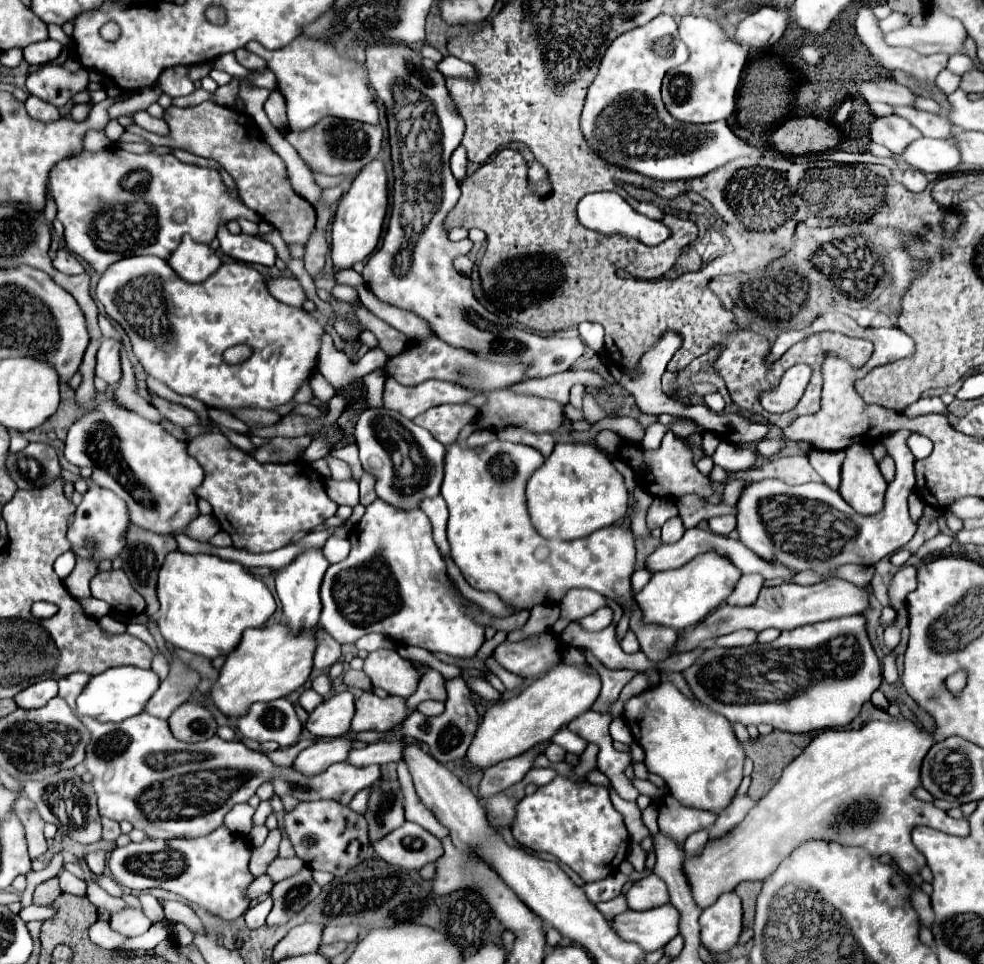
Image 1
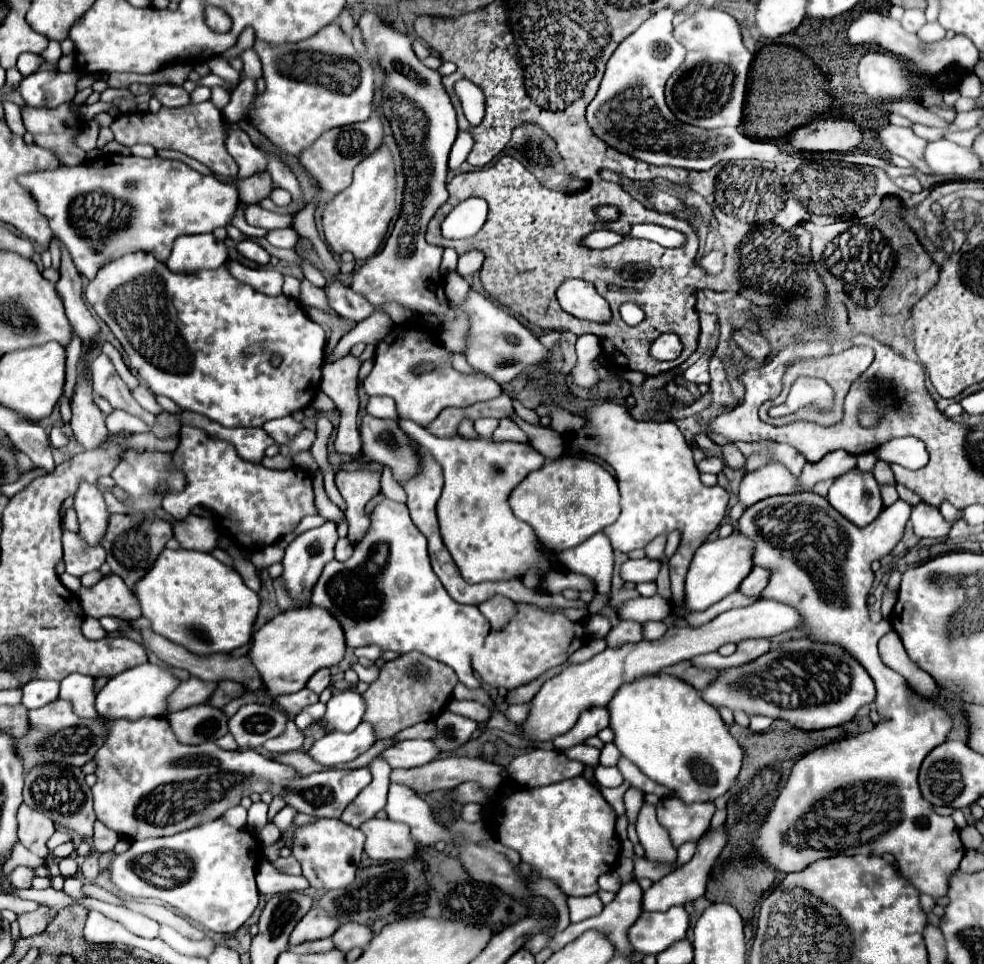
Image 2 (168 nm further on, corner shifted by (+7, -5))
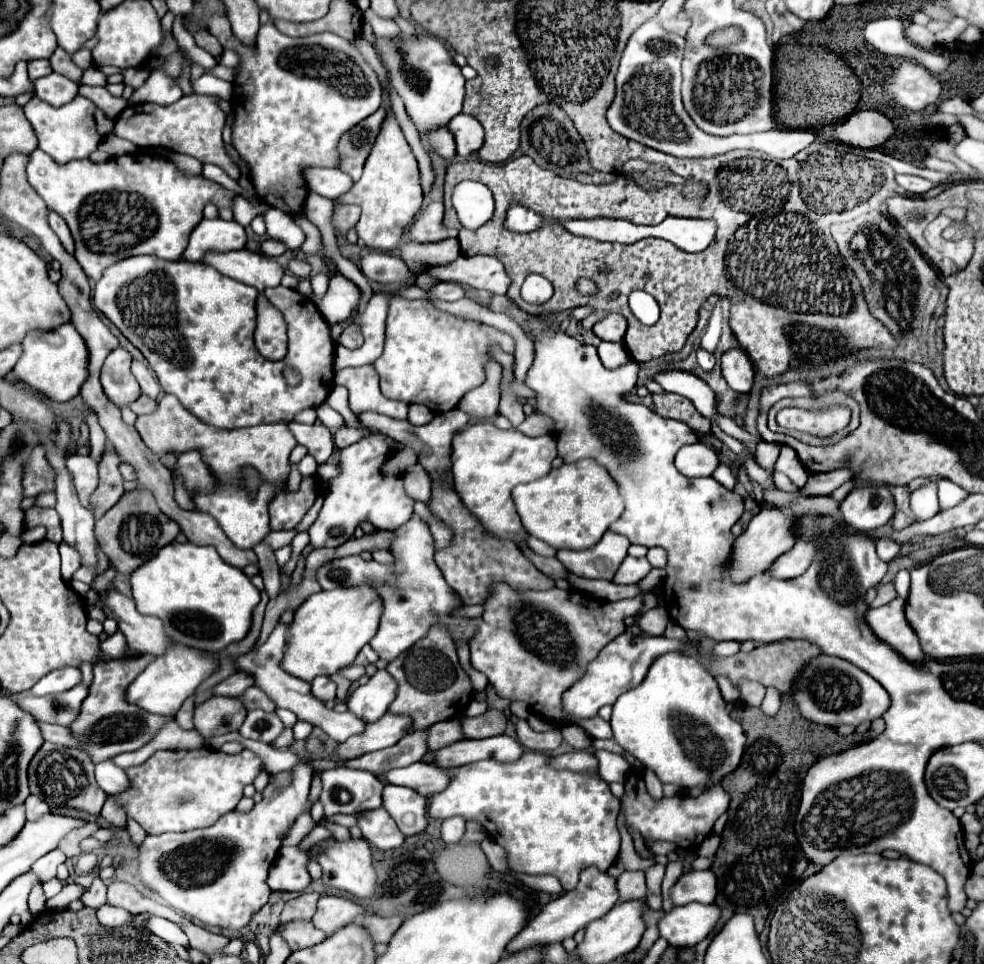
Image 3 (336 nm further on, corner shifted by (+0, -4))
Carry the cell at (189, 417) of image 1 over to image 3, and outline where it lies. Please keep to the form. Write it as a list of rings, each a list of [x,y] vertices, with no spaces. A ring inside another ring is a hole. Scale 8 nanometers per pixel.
[[[132,361],[132,373],[134,373],[136,381],[140,383],[140,389],[142,389],[142,393],[144,393],[144,395],[148,395],[150,399],[158,399],[160,385],[158,385],[158,381],[154,379],[154,375],[150,373],[150,369],[148,369],[144,363]]]

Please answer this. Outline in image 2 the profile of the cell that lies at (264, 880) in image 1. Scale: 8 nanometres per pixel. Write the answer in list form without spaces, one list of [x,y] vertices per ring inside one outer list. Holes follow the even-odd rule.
[[[265,860],[257,870],[257,888],[261,894],[283,894],[293,890],[305,890],[309,888],[305,876],[289,876],[279,872],[269,860]]]

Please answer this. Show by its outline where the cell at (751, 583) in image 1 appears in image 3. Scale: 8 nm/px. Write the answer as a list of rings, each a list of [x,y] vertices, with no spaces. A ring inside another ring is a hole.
[[[798,541],[790,551],[786,551],[788,555],[780,555],[770,567],[768,567],[768,575],[774,579],[794,579],[798,575],[802,575],[806,571],[806,567],[810,565],[812,557],[814,557],[814,545],[806,543],[806,541]]]

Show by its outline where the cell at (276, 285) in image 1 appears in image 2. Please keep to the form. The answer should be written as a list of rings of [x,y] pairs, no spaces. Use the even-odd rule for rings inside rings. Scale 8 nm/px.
[[[229,260],[227,270],[231,276],[241,280],[243,284],[253,286],[257,292],[263,292],[267,296],[279,296],[283,286],[283,274],[277,270],[265,270],[265,268],[249,268],[239,264],[237,260]]]

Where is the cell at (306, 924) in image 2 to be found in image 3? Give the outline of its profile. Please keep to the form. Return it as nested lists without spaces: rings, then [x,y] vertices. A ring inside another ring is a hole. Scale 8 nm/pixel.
[[[322,895],[318,899],[318,911],[312,917],[312,925],[324,931],[326,935],[332,935],[340,927],[346,927],[350,923],[360,921],[364,915],[364,907],[358,903],[352,903],[342,897],[326,897]]]

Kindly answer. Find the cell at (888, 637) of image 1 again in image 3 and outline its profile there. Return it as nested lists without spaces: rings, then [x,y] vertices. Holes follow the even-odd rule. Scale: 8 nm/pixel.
[[[896,597],[894,601],[878,609],[868,609],[866,621],[870,623],[872,631],[890,647],[894,647],[906,661],[910,663],[924,661],[924,653],[920,649],[918,637],[914,635],[912,627],[906,623],[904,617],[904,599]]]

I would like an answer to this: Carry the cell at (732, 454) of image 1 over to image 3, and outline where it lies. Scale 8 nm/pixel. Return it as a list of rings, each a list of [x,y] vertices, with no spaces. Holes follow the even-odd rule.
[[[702,443],[686,445],[676,455],[676,467],[686,477],[710,477],[720,465],[716,451]]]

